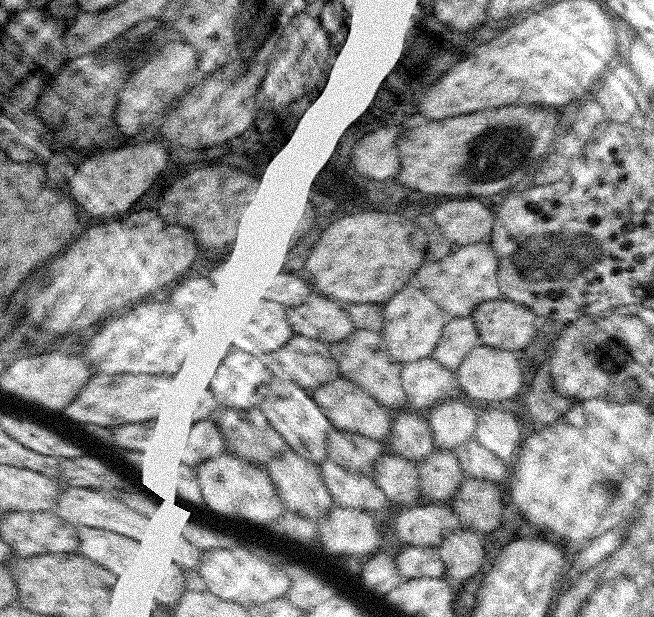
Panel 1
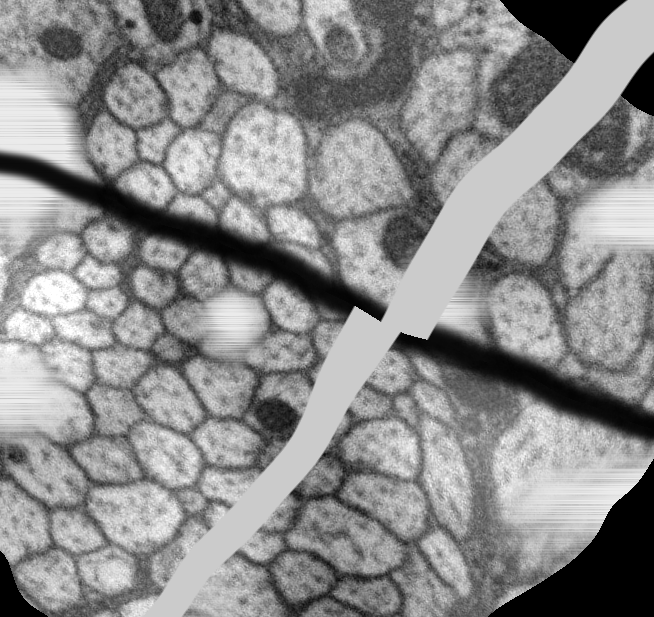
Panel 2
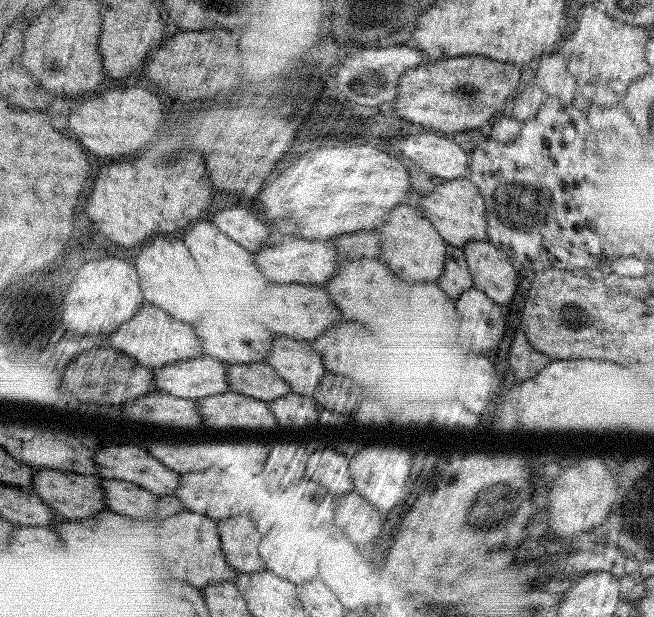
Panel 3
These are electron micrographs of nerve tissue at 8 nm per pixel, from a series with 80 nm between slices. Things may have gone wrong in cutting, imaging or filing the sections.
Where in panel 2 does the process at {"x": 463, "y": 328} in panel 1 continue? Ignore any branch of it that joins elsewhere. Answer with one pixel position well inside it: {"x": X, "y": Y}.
{"x": 152, "y": 143}

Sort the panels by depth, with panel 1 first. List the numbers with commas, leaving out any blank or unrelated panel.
1, 3, 2

